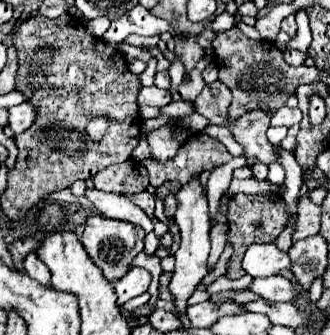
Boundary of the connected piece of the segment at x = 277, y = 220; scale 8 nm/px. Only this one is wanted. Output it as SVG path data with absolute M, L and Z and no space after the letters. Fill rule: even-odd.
M259 193L259 195L233 195L229 201L229 213L233 213L233 257L229 259L229 267L227 267L227 277L229 279L237 279L241 275L245 275L245 271L241 269L241 259L247 251L249 245L253 243L273 243L279 233L285 229L285 225L289 223L287 217L287 207L285 201L279 193ZM257 221L263 221L263 225L259 227Z

